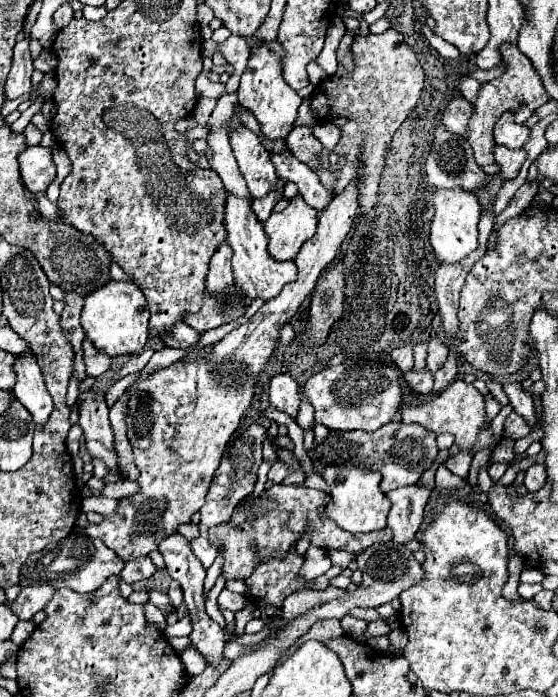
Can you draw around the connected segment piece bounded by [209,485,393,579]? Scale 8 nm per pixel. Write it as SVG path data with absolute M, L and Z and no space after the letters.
M273 485L271 489L263 491L259 497L249 495L245 499L245 503L239 509L235 509L231 521L227 521L225 525L217 525L209 531L209 541L225 547L225 565L223 565L225 577L227 579L247 579L253 573L253 567L257 563L255 555L251 551L253 541L255 541L261 557L269 557L269 555L285 557L289 547L299 541L299 537L307 525L313 529L311 545L325 547L325 549L335 547L335 549L345 549L349 553L359 553L373 543L391 541L393 533L389 527L385 527L381 531L370 532L370 536L362 535L362 539L359 539L359 536L339 529L337 523L333 523L327 515L319 517L317 507L321 503L329 503L329 501L331 499L327 493L309 489L309 487L297 487L297 485Z

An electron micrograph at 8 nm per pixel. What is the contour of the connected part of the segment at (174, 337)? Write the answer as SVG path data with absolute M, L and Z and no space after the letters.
M177 323L173 327L173 331L165 337L161 337L169 347L177 347L177 349L195 349L199 345L201 333L193 327L189 327L187 323Z

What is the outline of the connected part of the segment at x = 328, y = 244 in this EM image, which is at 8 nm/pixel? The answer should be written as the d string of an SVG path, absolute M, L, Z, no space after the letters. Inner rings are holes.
M359 159L357 179L353 179L341 195L335 195L329 207L319 213L315 235L293 259L299 267L299 279L295 283L283 287L275 299L267 301L247 323L225 335L207 355L187 363L177 361L145 381L139 381L135 391L131 391L127 437L141 471L141 477L137 479L141 491L129 499L121 499L115 517L85 529L89 537L103 539L103 543L123 561L149 555L165 535L175 533L181 523L189 523L191 515L205 503L217 463L251 403L257 375L263 371L275 349L279 327L297 313L303 299L315 287L319 273L335 259L339 245L359 213L357 187L361 183L361 167L363 163Z

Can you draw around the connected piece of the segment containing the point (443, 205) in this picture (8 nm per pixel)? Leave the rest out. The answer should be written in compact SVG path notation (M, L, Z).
M439 189L433 197L435 203L435 217L431 223L431 245L437 255L439 263L459 263L465 259L471 251L479 247L477 243L477 223L481 217L481 207L473 193L461 191L461 189Z

